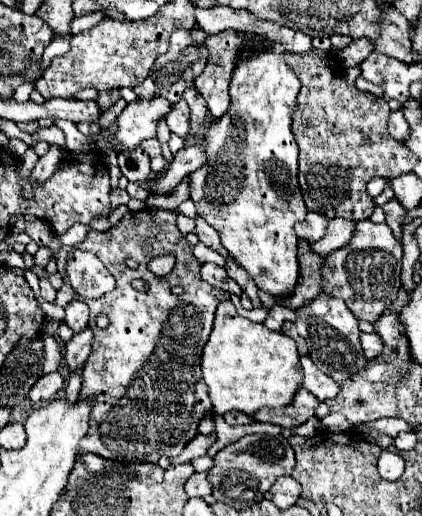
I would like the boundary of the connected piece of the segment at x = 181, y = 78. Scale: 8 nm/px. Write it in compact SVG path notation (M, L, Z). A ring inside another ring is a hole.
M175 30L171 40L169 40L169 50L167 54L163 54L161 58L157 58L157 62L153 64L153 70L149 72L149 76L145 78L145 82L141 86L135 86L133 92L139 98L153 98L153 96L165 96L171 104L177 104L181 100L181 94L187 86L193 84L195 76L199 76L203 72L207 64L207 48L203 44L193 42L193 38L189 36L189 32L185 30Z

